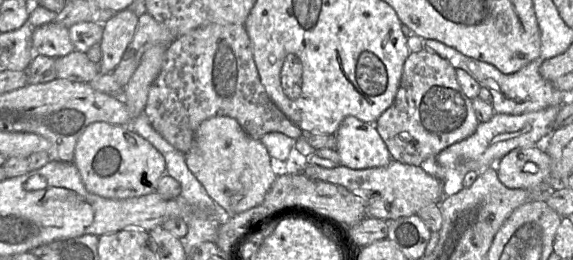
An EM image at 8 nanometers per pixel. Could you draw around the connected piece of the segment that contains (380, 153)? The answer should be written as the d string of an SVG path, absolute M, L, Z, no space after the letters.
M347 116L336 132L339 164L350 169L387 166L392 158L377 129L354 116Z

